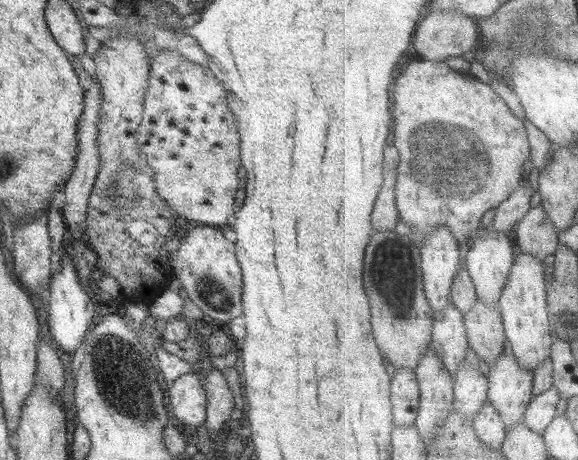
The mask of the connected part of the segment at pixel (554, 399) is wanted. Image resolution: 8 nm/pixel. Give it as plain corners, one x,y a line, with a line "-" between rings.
553,386
549,391
545,390
545,393
534,398
524,421
545,436
546,429
558,416
559,403
561,403
561,390

